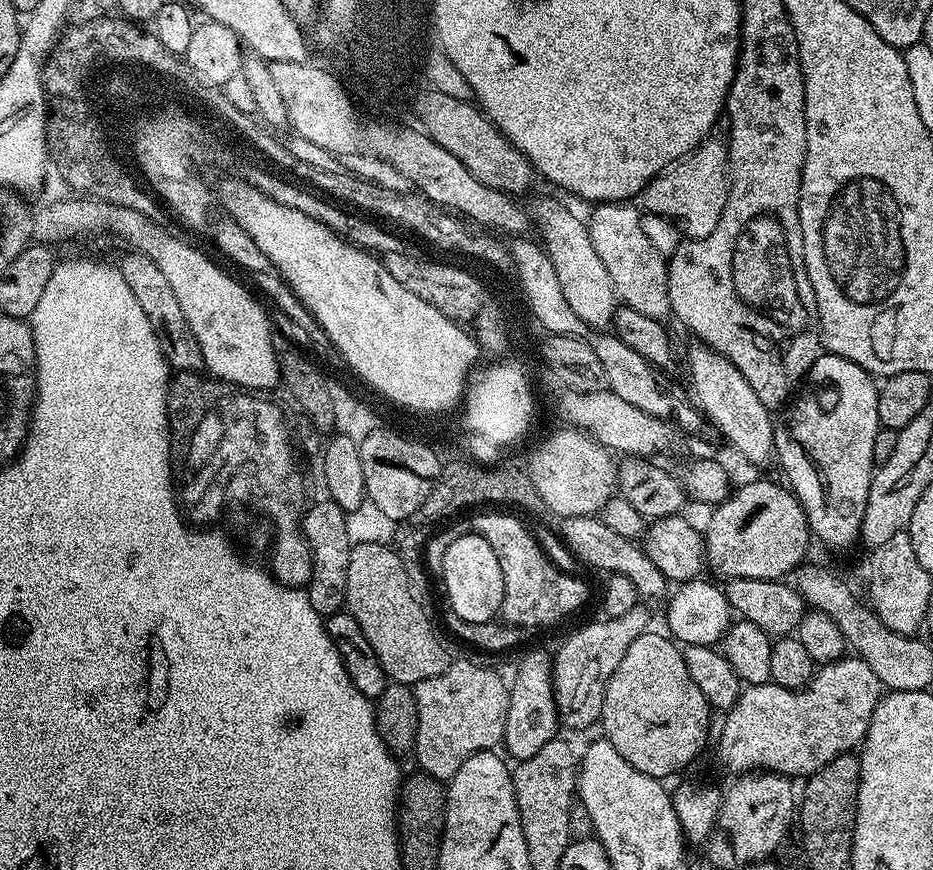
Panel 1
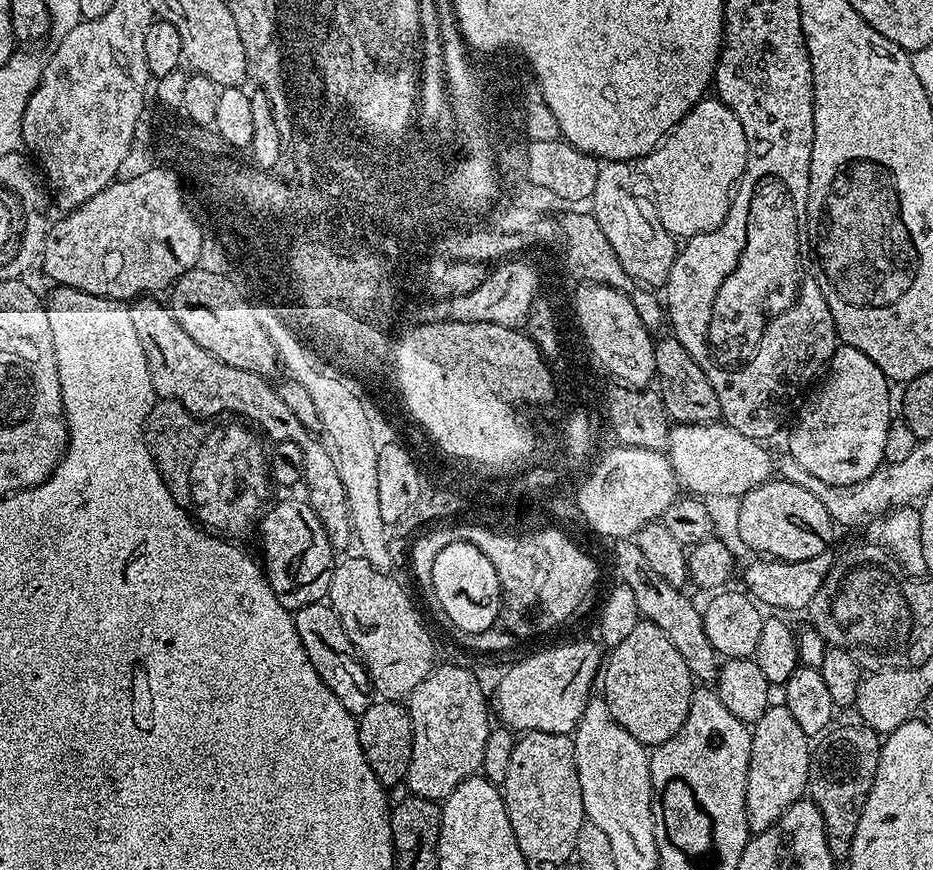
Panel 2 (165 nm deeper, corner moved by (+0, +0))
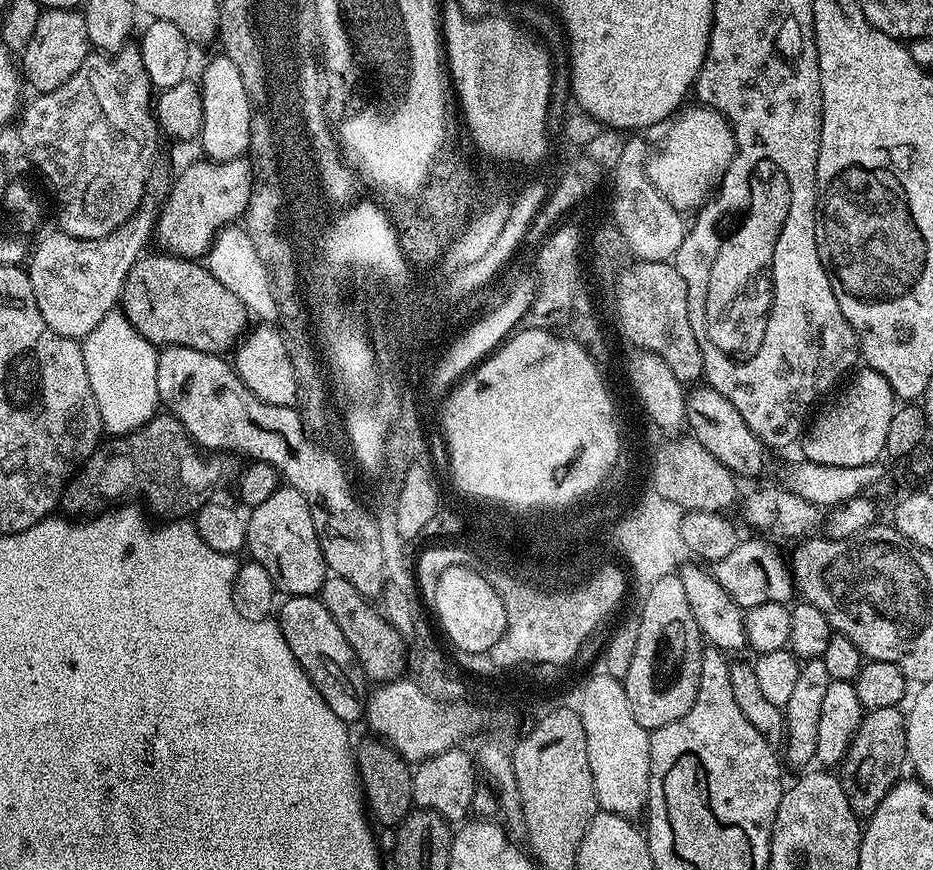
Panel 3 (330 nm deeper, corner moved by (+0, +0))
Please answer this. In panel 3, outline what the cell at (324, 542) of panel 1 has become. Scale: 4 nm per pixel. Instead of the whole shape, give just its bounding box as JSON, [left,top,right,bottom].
[246,486,326,596]

